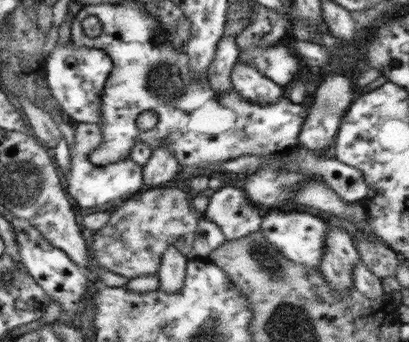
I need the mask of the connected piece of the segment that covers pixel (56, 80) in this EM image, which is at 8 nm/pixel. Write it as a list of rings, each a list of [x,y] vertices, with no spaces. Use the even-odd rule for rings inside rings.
[[[70,39],[67,47],[59,47],[56,43],[44,65],[45,80],[53,99],[57,101],[61,111],[68,115],[70,120],[98,124],[101,122],[100,96],[104,83],[113,68],[111,57],[102,49],[74,46]]]

